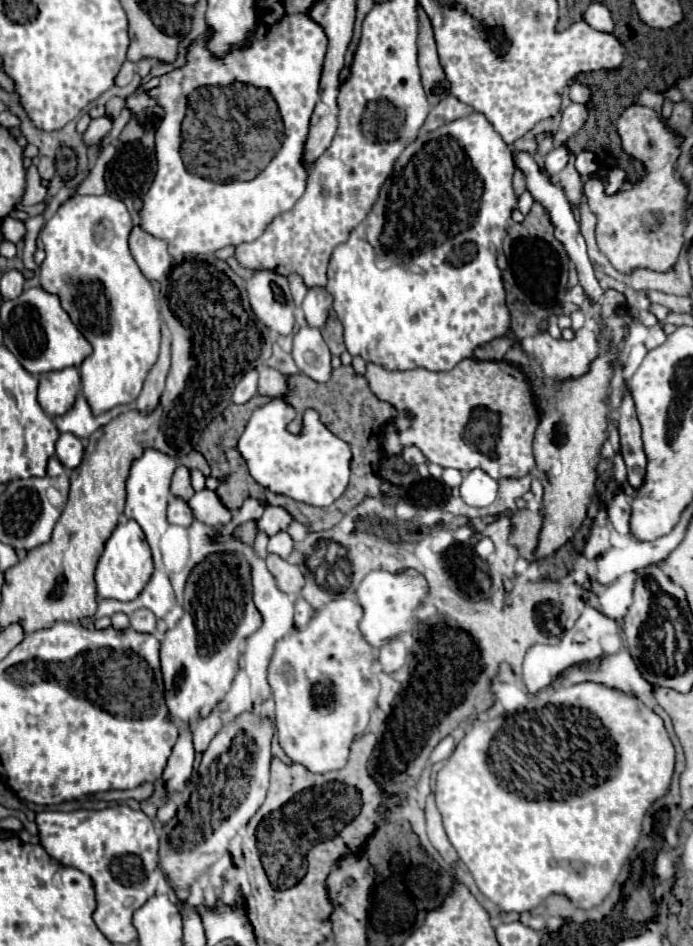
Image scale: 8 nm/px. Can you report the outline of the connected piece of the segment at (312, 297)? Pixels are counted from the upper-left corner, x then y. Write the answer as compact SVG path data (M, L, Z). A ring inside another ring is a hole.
M310 288L302 302L306 322L314 328L322 328L328 318L330 306L332 306L332 296L324 288Z

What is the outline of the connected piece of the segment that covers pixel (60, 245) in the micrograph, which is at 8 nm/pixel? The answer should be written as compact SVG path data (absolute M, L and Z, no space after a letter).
M74 196L58 208L58 212L44 224L40 238L44 242L46 258L40 266L40 284L46 292L58 294L62 308L78 326L92 346L92 354L78 366L82 378L82 394L94 416L112 410L120 404L130 404L138 398L144 378L158 358L160 346L160 318L156 294L152 284L140 272L128 250L128 234L132 230L132 216L122 200L102 196Z

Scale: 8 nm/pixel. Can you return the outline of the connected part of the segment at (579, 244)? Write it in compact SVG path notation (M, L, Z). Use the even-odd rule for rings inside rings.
M514 150L514 162L516 162L516 168L520 168L520 170L524 172L524 176L526 176L526 186L528 186L528 192L532 194L532 198L534 198L536 202L540 202L540 204L546 208L546 212L550 214L550 220L552 220L552 224L554 224L554 228L556 228L556 238L564 244L564 248L566 248L570 260L574 262L574 266L576 266L576 270L578 270L580 286L584 288L586 298L588 298L592 304L598 304L598 302L600 302L600 296L604 294L604 290L600 288L600 284L598 284L598 280L596 280L596 276L594 276L594 268L592 268L592 262L590 262L588 252L586 252L586 242L584 242L584 238L582 238L580 226L578 226L578 222L576 222L576 218L574 218L574 212L572 212L572 208L570 208L570 204L568 204L568 200L566 200L562 188L556 186L556 184L540 170L540 166L534 162L534 158L532 158L530 152L526 152L526 150Z

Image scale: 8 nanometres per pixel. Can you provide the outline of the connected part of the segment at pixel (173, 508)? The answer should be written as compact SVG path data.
M180 498L170 500L170 504L168 504L168 522L184 526L184 528L188 528L194 522L194 516L192 516L192 512L190 512L190 508L184 500L180 500Z

